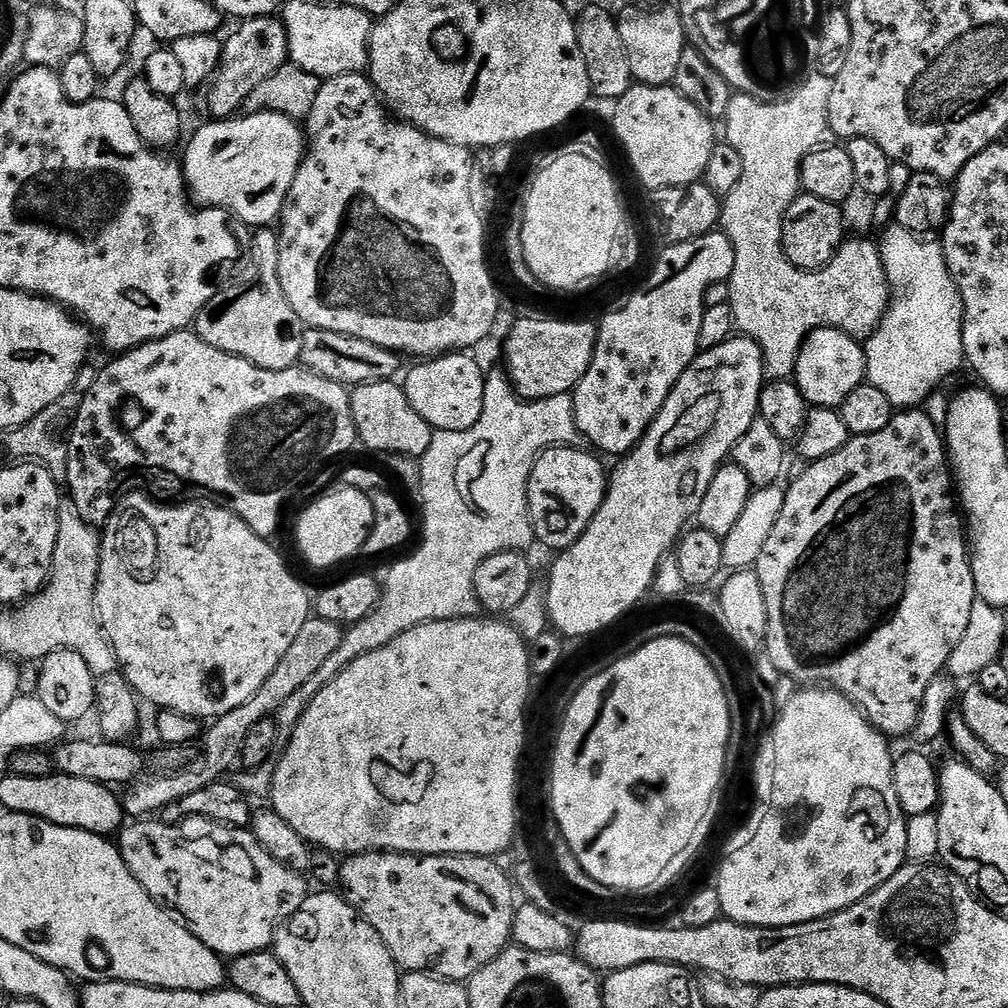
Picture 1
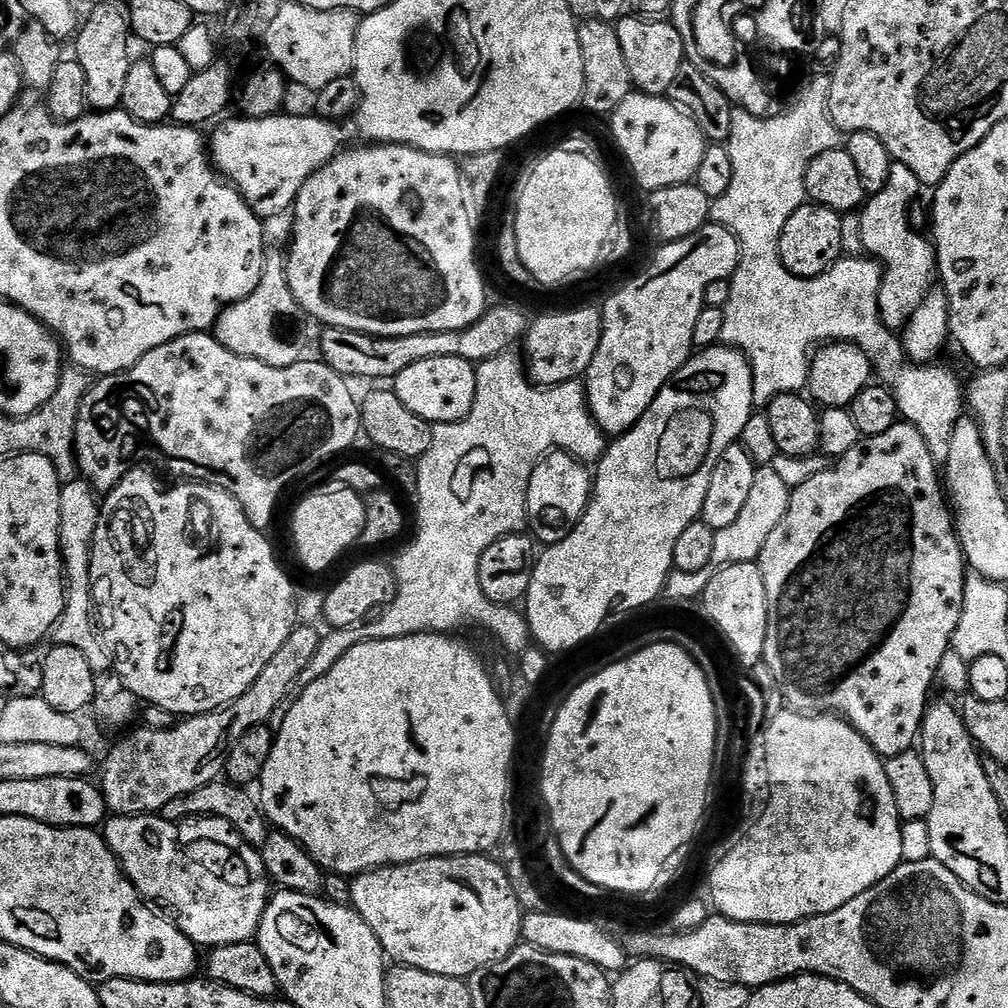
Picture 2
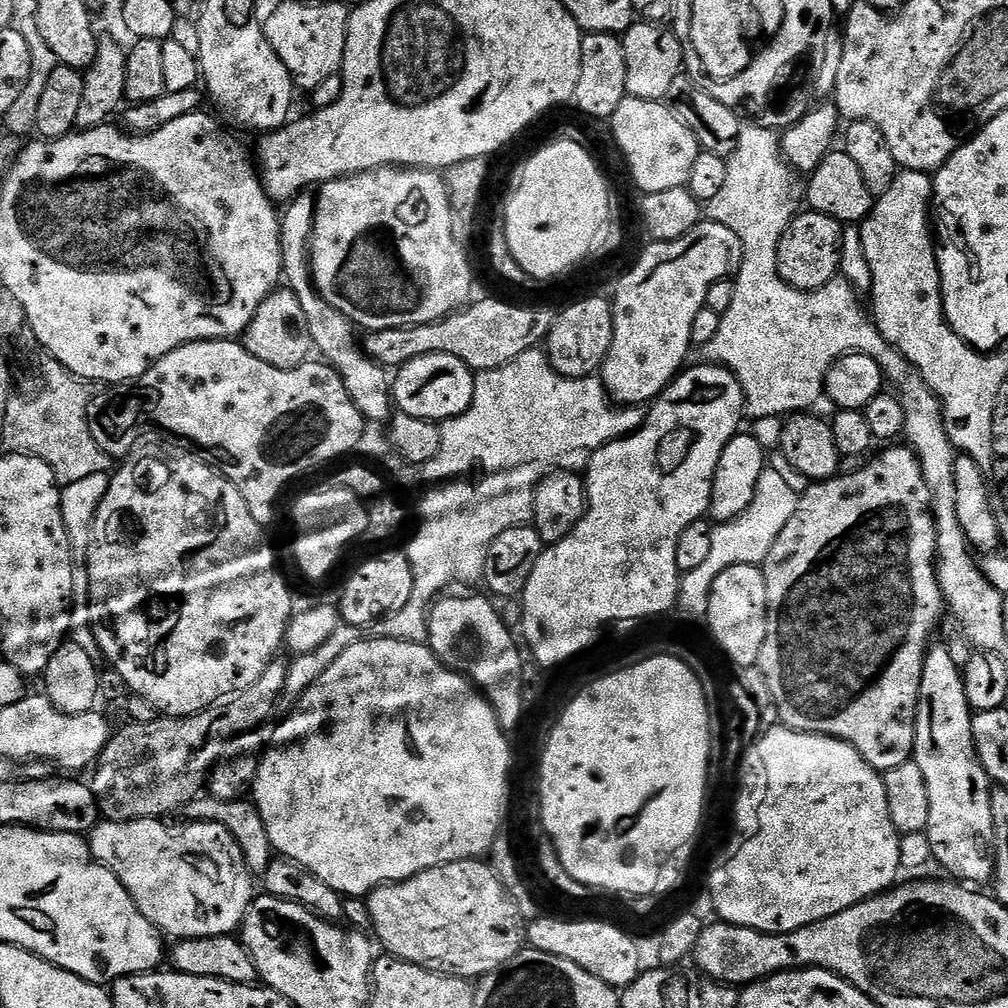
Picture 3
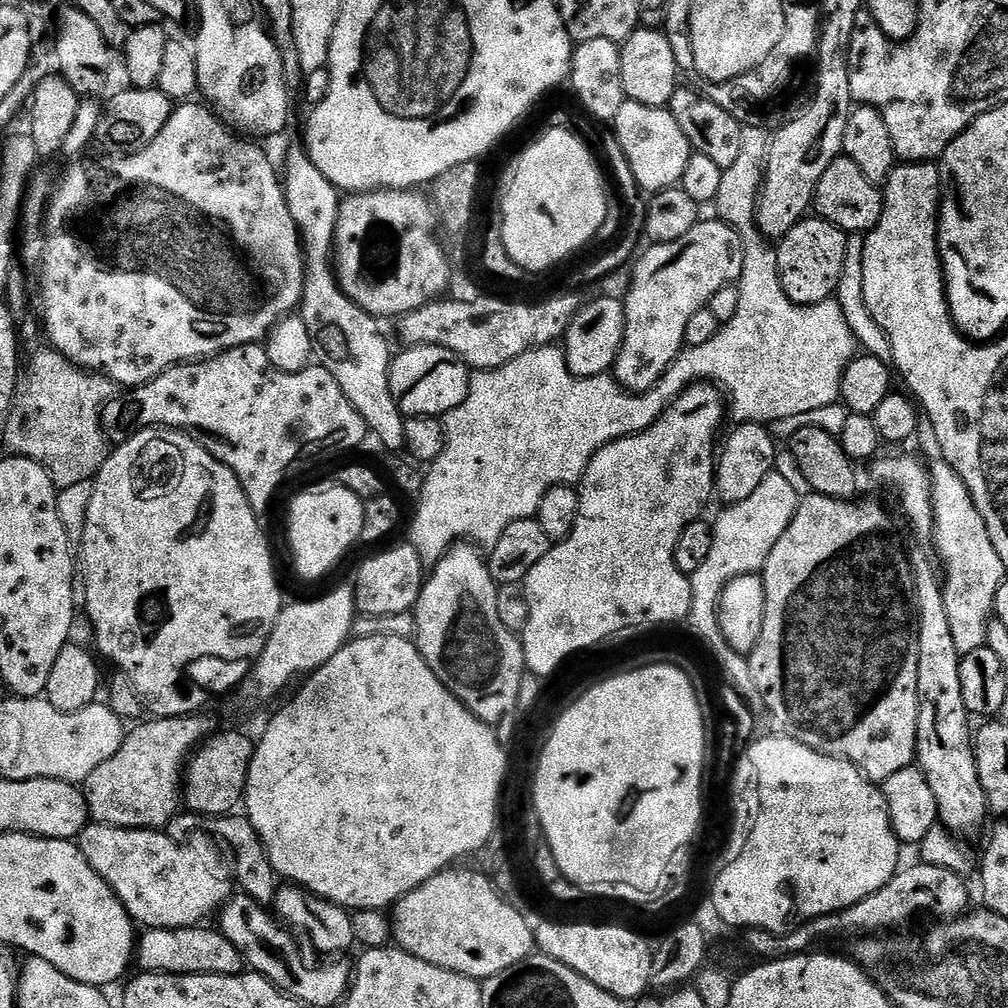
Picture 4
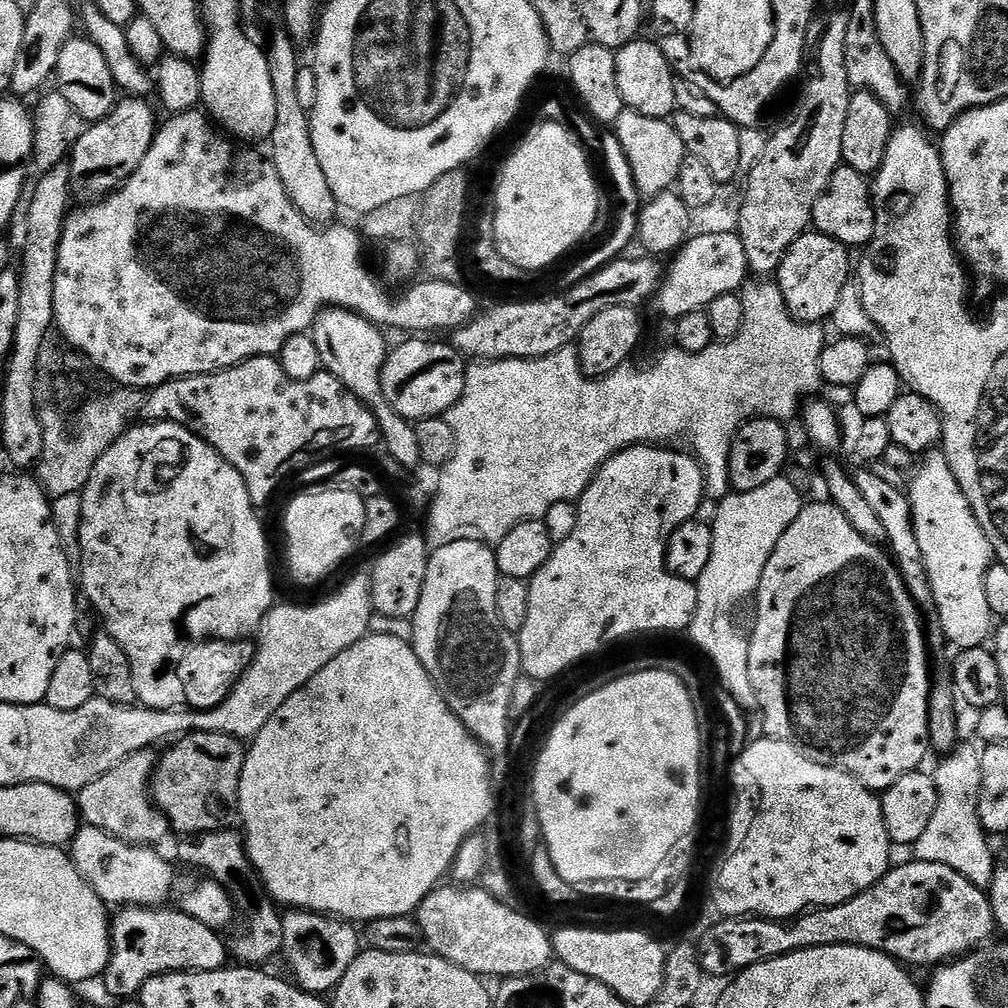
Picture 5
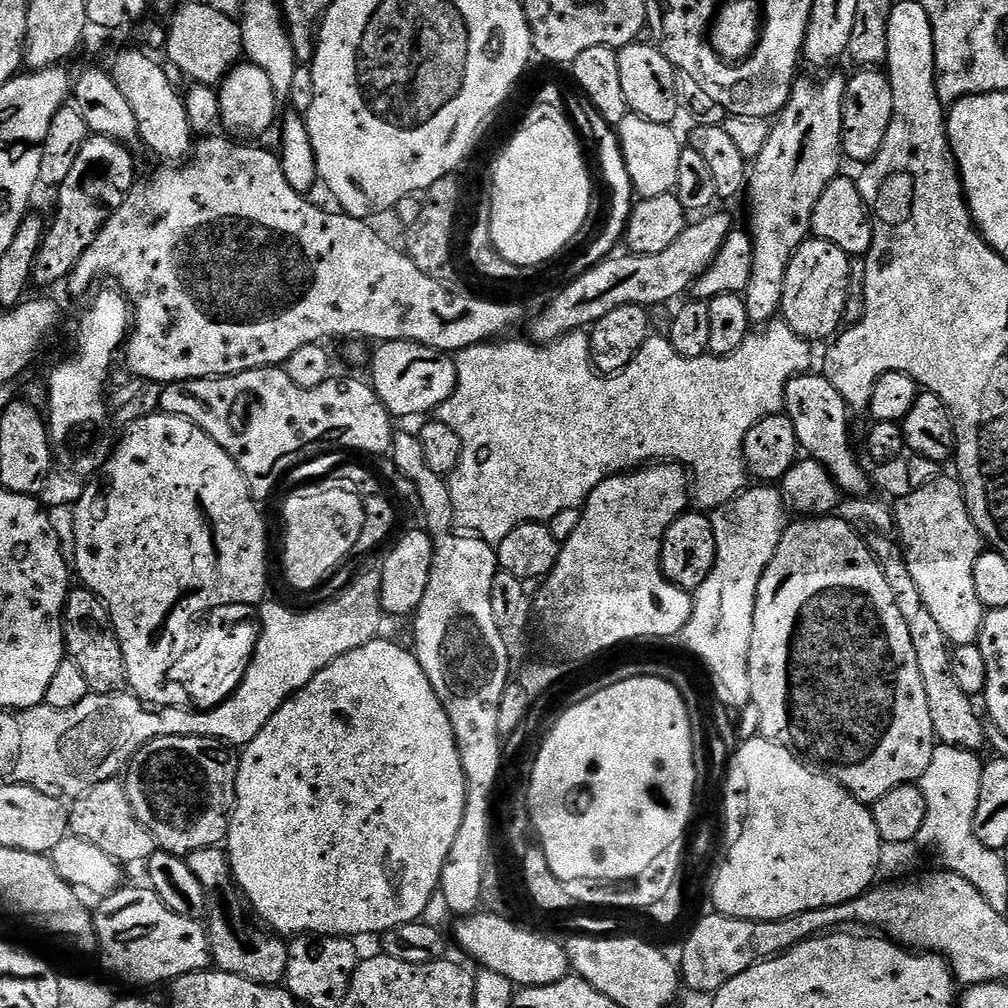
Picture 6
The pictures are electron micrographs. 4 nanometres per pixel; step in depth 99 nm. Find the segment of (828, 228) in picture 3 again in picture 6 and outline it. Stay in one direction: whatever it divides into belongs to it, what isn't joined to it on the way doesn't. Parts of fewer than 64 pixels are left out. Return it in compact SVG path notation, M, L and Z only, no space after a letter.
M809 238L802 242L802 246L798 246L786 270L780 303L782 318L790 326L790 330L794 330L794 334L809 342L828 342L841 331L845 323L850 268L850 257L838 250L834 242Z

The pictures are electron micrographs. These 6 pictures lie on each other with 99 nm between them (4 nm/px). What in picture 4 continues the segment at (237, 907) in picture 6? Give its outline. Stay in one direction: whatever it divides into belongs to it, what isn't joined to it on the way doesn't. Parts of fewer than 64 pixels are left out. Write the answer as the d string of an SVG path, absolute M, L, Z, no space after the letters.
M184 810L170 821L166 829L166 835L176 844L185 843L197 834L203 834L223 845L230 857L230 867L235 883L243 895L254 898L256 903L261 906L271 905L272 899L276 897L278 877L270 858L266 854L264 843L260 841L258 830L254 830L254 826L248 820L247 815L198 816L194 812Z

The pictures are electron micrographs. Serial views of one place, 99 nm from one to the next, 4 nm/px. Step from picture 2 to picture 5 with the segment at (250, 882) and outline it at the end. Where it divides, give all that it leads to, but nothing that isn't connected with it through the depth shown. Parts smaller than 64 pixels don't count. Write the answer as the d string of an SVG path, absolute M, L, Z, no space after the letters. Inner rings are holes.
M81 826L70 845L74 866L82 878L109 906L135 906L154 908L167 905L174 896L172 868L152 846L127 844L106 835L102 830ZM116 904L116 905L115 905Z

